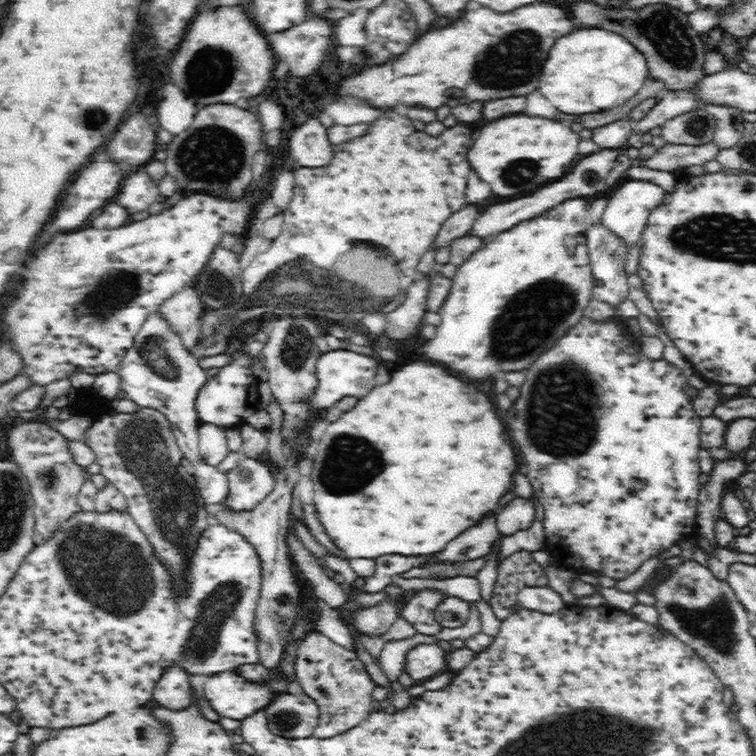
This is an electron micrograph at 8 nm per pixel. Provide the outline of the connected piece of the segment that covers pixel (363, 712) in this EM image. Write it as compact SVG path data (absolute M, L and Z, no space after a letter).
M310 632L298 641L294 670L303 692L318 703L320 718L313 732L318 739L332 738L358 726L376 710L372 707L372 690L377 684L365 664L354 650L334 643L321 633Z

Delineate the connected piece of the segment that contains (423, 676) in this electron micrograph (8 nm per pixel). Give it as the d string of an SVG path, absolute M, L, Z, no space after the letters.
M417 644L405 656L404 672L415 682L425 681L429 677L449 670L448 652L435 644Z

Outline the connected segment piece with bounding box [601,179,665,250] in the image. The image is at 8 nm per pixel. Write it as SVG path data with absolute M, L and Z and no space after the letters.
M626 180L623 185L616 186L614 194L607 199L601 223L606 230L616 235L618 239L622 239L622 245L626 245L630 250L636 242L641 240L649 214L656 206L660 206L664 194L664 189L650 181Z

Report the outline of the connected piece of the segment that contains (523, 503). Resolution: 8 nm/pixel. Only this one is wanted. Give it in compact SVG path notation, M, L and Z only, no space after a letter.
M514 496L504 502L504 510L498 514L498 530L500 537L514 534L519 530L526 530L535 520L535 507L530 499Z

